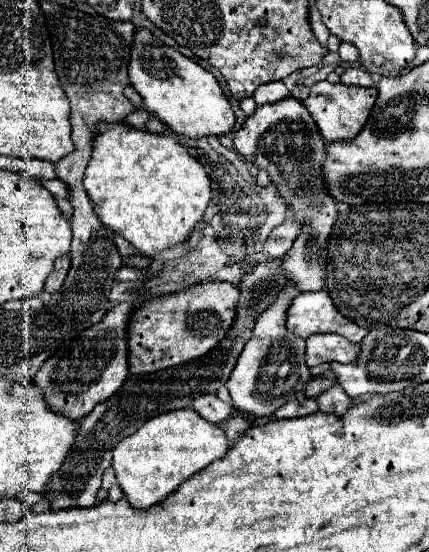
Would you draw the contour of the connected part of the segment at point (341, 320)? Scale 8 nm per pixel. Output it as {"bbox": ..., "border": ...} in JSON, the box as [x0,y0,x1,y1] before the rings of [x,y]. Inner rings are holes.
{"bbox":[286,290,368,344],"border":[[[328,290],[298,294],[288,308],[286,326],[292,334],[302,338],[318,332],[334,332],[354,344],[358,344],[368,334],[366,328],[354,324],[346,316],[342,316],[338,308],[334,308]]]}

